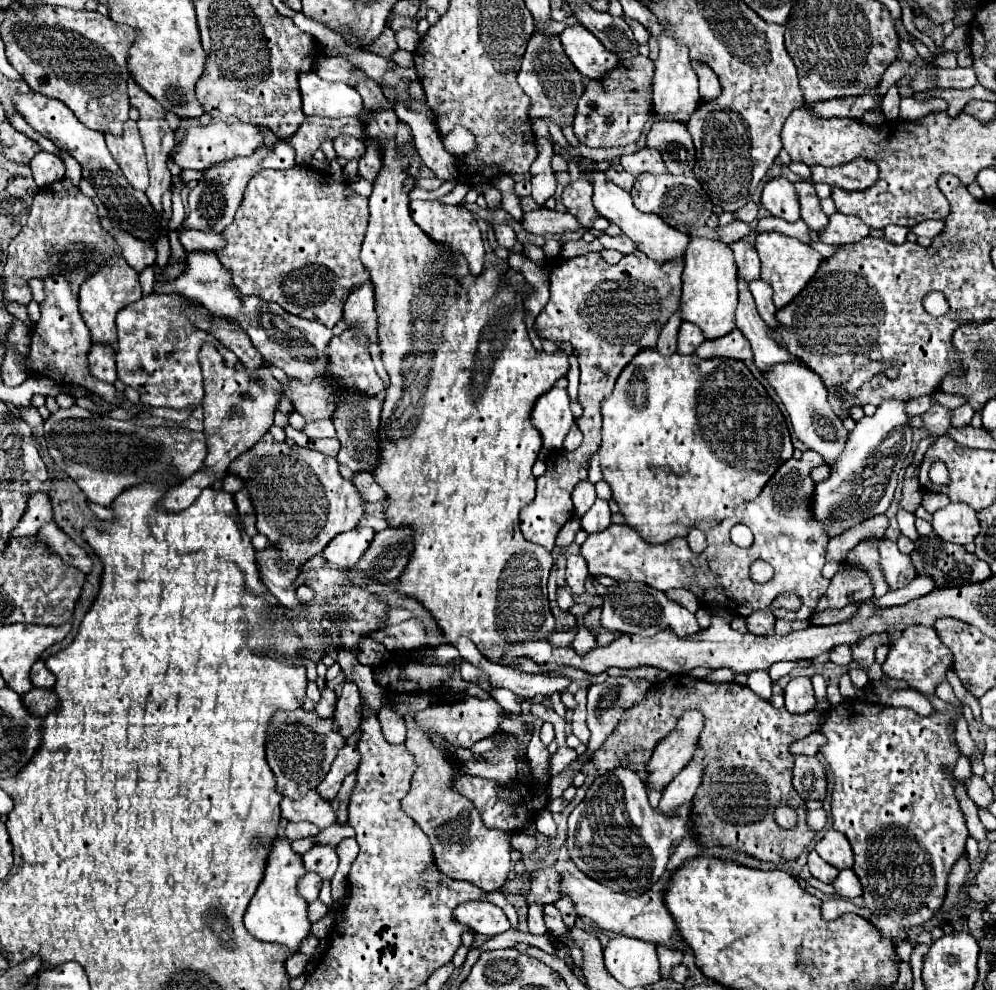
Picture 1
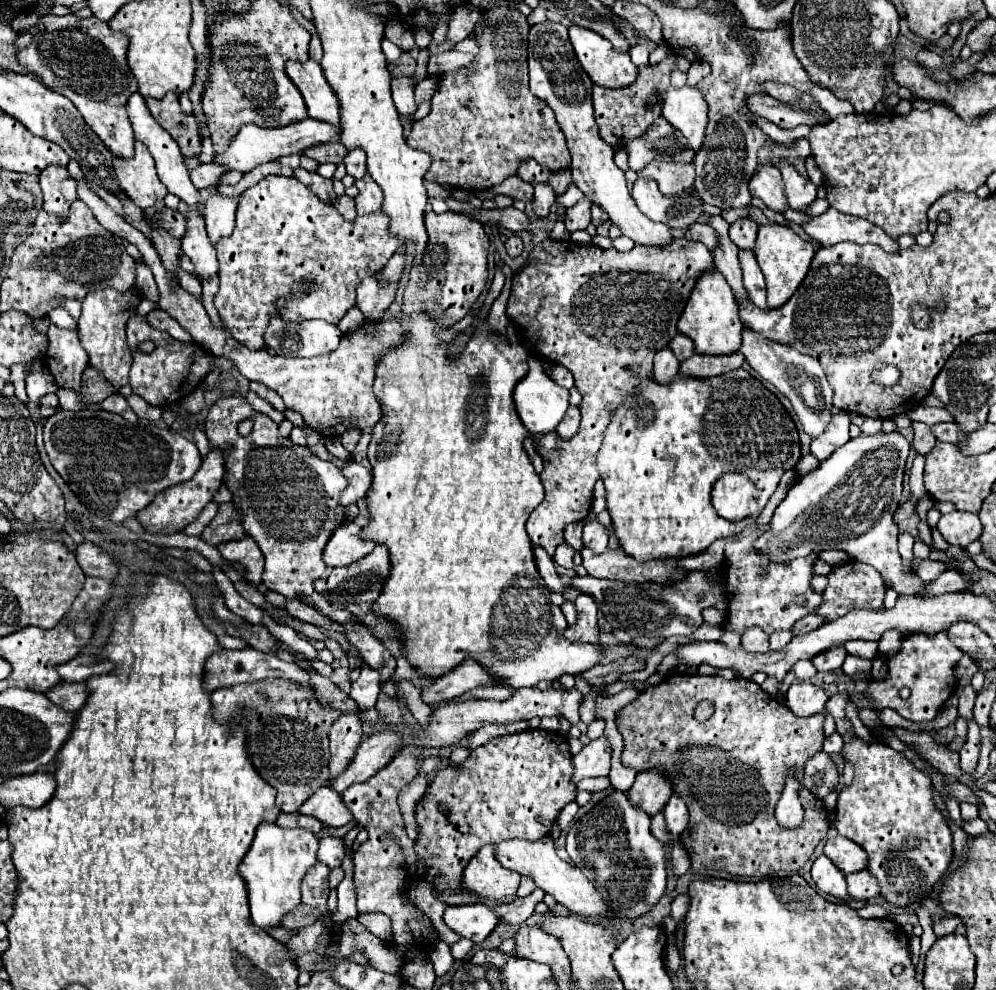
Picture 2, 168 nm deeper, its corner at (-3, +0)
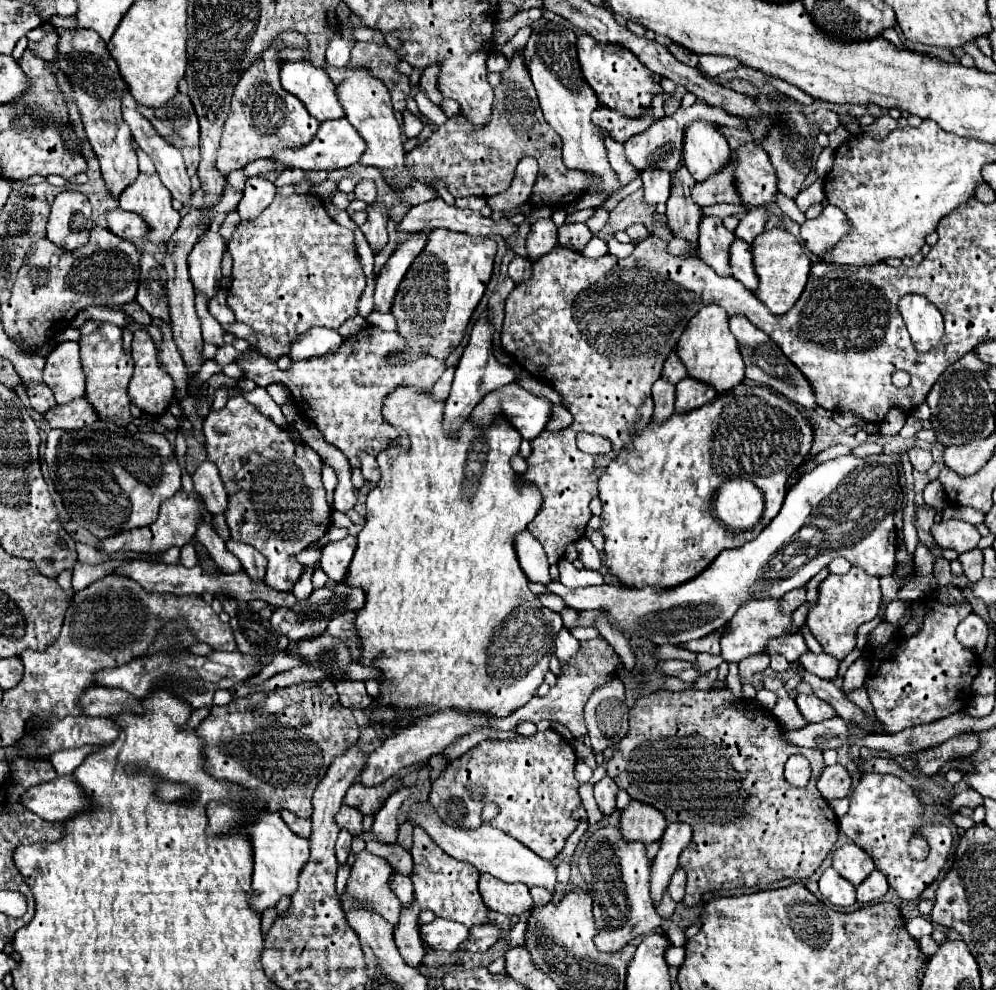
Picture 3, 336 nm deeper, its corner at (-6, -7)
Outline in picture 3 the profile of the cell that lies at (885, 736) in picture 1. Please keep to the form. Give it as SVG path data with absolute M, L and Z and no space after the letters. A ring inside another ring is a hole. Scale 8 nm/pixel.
M863 773L859 785L849 797L849 811L839 819L839 829L855 845L867 851L875 867L887 877L889 887L899 895L901 901L917 899L941 873L951 851L951 829L947 825L935 825L925 819L925 805L913 793L913 789L895 775L881 773ZM915 833L921 833L931 851L925 861L913 861L907 855L907 841Z

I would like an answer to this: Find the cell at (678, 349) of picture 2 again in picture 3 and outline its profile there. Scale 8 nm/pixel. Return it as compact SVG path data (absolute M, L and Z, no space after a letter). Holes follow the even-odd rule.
M673 351L669 357L667 357L667 361L665 361L665 367L663 367L663 373L661 373L663 377L667 377L669 381L675 381L675 383L679 383L679 379L683 379L683 377L687 377L687 369L685 369L685 365L679 361L679 355Z

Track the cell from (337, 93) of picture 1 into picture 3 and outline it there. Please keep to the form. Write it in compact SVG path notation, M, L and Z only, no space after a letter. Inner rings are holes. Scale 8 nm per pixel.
M287 61L281 67L281 85L295 95L317 121L345 117L331 77L309 61Z

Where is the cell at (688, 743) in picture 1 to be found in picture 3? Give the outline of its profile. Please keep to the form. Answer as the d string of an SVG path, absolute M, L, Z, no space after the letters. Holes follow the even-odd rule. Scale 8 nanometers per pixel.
M631 799L631 803L623 809L621 815L621 833L623 837L627 837L627 841L657 841L661 839L665 825L667 821L659 809L637 799Z

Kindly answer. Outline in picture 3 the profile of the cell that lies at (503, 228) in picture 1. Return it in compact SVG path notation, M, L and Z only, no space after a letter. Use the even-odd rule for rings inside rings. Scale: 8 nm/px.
M515 257L511 263L509 263L509 277L515 281L515 283L521 283L525 281L527 277L531 277L531 261L527 261L525 257Z

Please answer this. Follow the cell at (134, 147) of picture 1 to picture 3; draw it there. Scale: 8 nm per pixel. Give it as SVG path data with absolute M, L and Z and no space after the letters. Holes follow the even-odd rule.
M139 173L135 183L123 189L119 195L119 205L125 211L139 213L147 225L151 225L151 237L147 239L153 243L167 243L181 219L171 207L171 193L161 183L157 173Z

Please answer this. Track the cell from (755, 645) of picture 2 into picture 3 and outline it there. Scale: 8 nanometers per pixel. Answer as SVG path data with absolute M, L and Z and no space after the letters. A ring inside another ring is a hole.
M755 653L751 657L745 657L739 663L739 677L741 677L741 681L747 681L755 673L759 673L759 671L763 671L767 667L769 667L769 655L767 653Z

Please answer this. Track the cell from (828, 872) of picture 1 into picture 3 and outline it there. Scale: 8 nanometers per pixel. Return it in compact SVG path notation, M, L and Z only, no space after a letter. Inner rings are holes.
M833 867L825 869L819 879L819 891L837 907L849 907L855 903L855 887L843 879Z

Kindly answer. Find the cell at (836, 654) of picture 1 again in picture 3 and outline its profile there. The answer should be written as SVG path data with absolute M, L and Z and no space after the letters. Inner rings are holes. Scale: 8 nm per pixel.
M807 651L799 663L803 665L803 669L807 673L813 673L821 679L835 679L837 677L837 671L839 671L839 661L829 655L829 653L821 653L821 655L815 655L811 651Z

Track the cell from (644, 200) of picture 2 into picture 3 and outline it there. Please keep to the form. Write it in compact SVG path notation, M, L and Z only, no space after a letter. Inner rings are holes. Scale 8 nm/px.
M647 169L641 173L641 179L643 179L643 191L645 191L645 203L647 205L667 202L672 185L669 172Z

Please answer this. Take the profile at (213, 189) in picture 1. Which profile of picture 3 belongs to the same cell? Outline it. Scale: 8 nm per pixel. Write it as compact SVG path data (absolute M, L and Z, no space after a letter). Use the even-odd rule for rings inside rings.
M219 233L199 237L189 255L189 271L195 289L203 291L209 299L217 293L221 281L221 259L225 253L225 239Z

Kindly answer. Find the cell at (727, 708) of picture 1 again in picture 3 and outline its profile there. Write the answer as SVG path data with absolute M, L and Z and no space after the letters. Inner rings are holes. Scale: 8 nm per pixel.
M721 687L721 689L707 689L707 691L699 691L699 689L683 689L683 691L677 691L677 693L669 693L669 691L659 691L659 693L651 693L651 695L645 695L641 699L637 699L635 707L629 711L629 731L627 735L619 741L619 747L613 755L613 759L609 761L607 765L607 775L617 783L619 789L625 789L629 793L629 797L633 799L639 799L639 801L645 801L649 805L653 805L655 809L659 809L665 819L669 823L673 821L683 821L683 823L689 823L691 829L693 829L693 839L691 843L683 849L681 857L679 857L679 867L685 869L687 873L687 895L683 899L683 905L685 907L695 907L701 903L701 895L707 893L707 891L713 891L713 889L735 889L735 887L755 887L755 885L763 885L763 883L773 883L773 881L781 881L781 879L793 879L793 881L801 881L801 879L807 879L815 873L815 869L821 865L821 861L827 857L827 853L831 851L831 847L835 845L837 841L837 815L833 813L833 809L829 807L829 803L817 793L817 787L815 787L815 781L819 777L819 773L823 771L825 763L823 763L823 751L821 749L805 749L805 747L797 747L789 741L783 739L783 725L779 723L779 719L769 711L765 709L763 705L753 705L751 701L743 699L735 699L735 695L727 689L727 687ZM715 707L723 707L721 715L715 717L713 715L713 709ZM793 755L803 755L809 759L811 763L811 779L807 783L805 789L795 789L791 787L785 777L783 777L783 767L785 767L785 761Z

